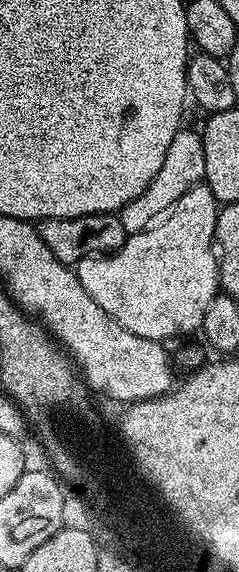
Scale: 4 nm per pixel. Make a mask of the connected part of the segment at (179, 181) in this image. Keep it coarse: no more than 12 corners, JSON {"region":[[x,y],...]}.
{"region":[[181,128],[158,176],[118,212],[125,235],[204,182],[203,137]]}

